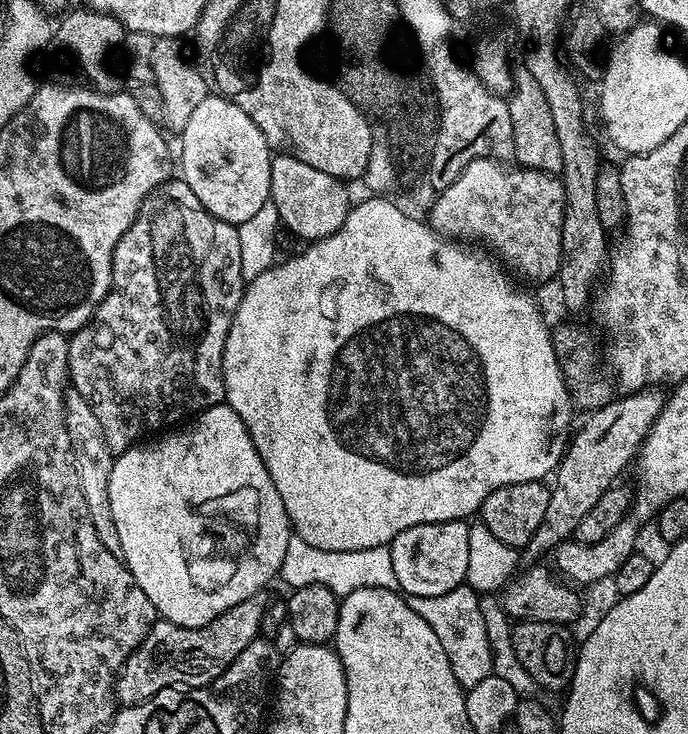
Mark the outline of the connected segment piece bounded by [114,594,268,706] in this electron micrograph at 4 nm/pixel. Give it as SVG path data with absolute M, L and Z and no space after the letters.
M257 594L246 598L201 628L157 619L139 648L132 651L128 661L117 672L115 699L127 706L149 700L163 688L202 688L212 684L234 663L238 654L242 654L242 650L246 650L246 646L250 646L250 642L261 635L260 623L268 608L266 597Z

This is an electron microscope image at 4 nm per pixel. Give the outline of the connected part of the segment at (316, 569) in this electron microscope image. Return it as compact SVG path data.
M293 534L286 546L286 558L282 558L278 576L281 581L284 579L289 584L289 589L295 590L307 584L321 584L329 588L334 595L343 598L359 588L383 585L390 576L385 564L389 558L390 547L388 546L370 550L346 550L345 552L318 550L318 546L310 546L310 542Z

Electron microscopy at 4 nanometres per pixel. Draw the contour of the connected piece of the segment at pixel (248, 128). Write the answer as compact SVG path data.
M209 94L190 114L190 122L186 122L184 131L179 133L180 152L178 148L178 168L182 171L182 179L188 183L188 192L210 214L227 224L240 224L253 217L263 204L270 200L270 170L272 169L273 149L268 147L266 138L252 119L234 102L230 102L219 94Z

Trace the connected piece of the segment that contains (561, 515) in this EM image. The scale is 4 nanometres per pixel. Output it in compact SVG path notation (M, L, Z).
M644 389L640 392L627 393L615 398L610 404L601 409L591 411L589 418L580 428L575 431L567 446L566 453L563 459L557 465L554 477L555 482L552 482L552 492L550 496L550 503L546 506L545 517L542 518L542 523L538 526L538 530L531 536L531 540L524 547L525 559L536 560L544 554L549 554L555 551L568 536L569 538L575 533L577 526L579 526L582 518L586 516L587 511L598 502L602 494L608 488L615 485L615 480L628 465L628 467L635 461L636 456L639 455L640 447L647 441L647 436L653 428L657 418L661 414L666 401L665 395L661 395L659 389Z

